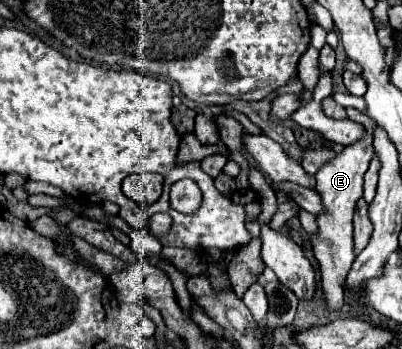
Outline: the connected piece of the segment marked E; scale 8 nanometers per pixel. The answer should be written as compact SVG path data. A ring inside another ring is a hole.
M364 133L362 139L358 139L352 145L346 145L342 153L338 153L336 157L332 157L330 161L326 161L318 171L316 171L316 191L322 197L322 203L326 205L326 211L322 217L318 217L318 235L310 237L312 249L314 249L314 257L320 263L320 277L322 277L322 289L326 295L326 301L332 309L340 309L344 305L342 297L342 281L346 279L352 261L356 259L354 253L354 239L352 239L352 215L354 215L354 205L356 201L362 197L362 181L364 181L364 173L368 171L368 165L374 157L374 149L372 149L372 133Z

